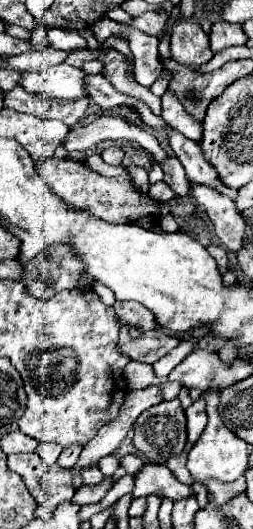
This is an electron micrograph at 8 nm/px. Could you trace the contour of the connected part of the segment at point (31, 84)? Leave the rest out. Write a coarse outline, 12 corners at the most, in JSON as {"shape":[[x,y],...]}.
{"shape":[[69,64],[25,73],[20,84],[61,100],[87,96],[85,72]]}

